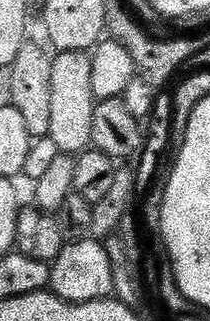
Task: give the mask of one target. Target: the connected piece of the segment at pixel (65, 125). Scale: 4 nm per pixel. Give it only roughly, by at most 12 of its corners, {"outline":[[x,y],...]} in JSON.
{"outline":[[85,51],[52,58],[48,137],[77,157],[96,100]]}

